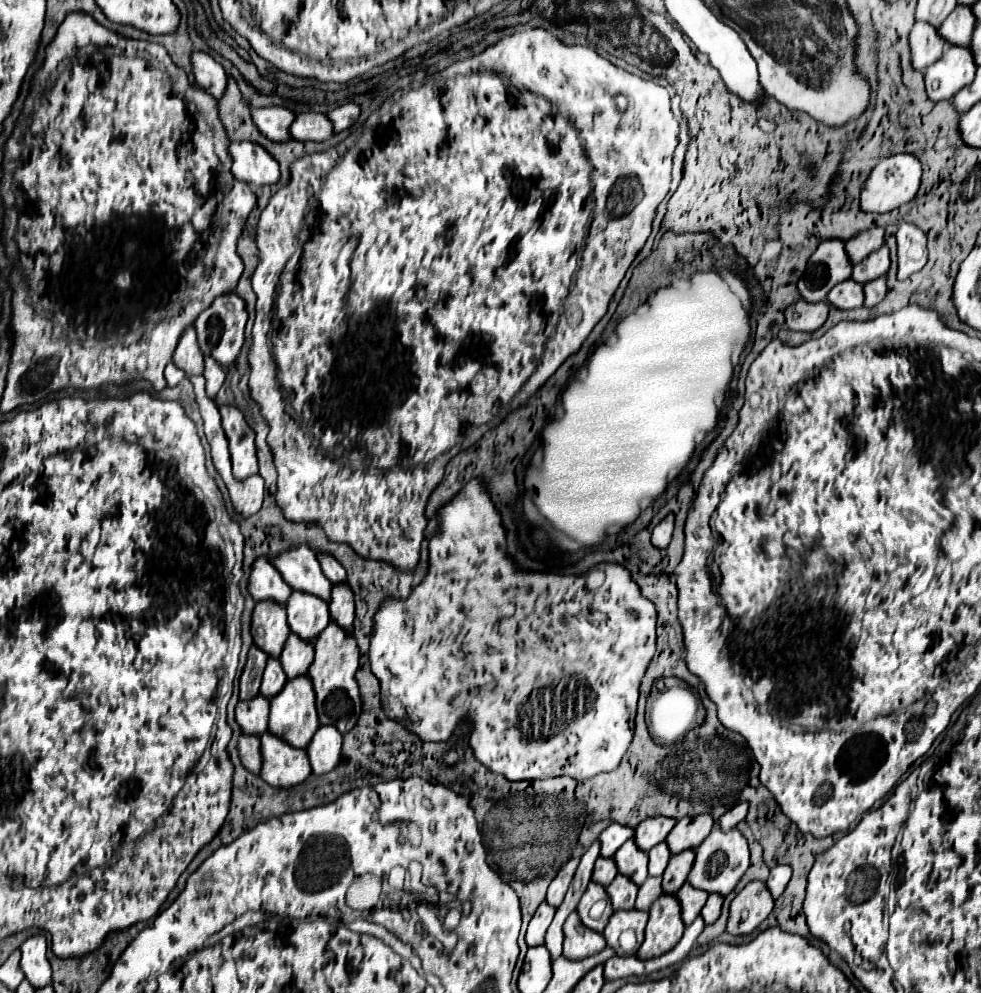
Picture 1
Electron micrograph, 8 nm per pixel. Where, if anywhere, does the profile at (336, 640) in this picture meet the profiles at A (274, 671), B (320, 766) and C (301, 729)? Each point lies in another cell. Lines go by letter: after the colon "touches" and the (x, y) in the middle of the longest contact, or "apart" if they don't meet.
A: apart
B: touches (334, 727)
C: touches (315, 698)

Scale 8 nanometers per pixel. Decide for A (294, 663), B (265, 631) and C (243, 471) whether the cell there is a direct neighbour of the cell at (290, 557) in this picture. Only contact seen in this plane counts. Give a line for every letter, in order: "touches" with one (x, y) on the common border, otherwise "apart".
A: apart
B: apart
C: apart

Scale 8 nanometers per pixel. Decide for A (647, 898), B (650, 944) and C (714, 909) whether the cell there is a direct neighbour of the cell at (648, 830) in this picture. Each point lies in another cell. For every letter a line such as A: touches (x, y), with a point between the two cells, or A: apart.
A: apart
B: apart
C: apart

